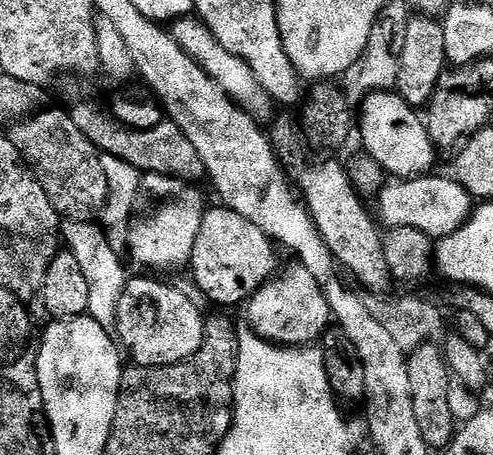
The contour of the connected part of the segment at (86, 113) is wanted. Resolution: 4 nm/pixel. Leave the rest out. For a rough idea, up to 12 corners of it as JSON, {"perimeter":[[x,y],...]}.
{"perimeter":[[78,82],[63,95],[73,125],[138,173],[199,181],[203,162],[175,123],[117,125]]}

